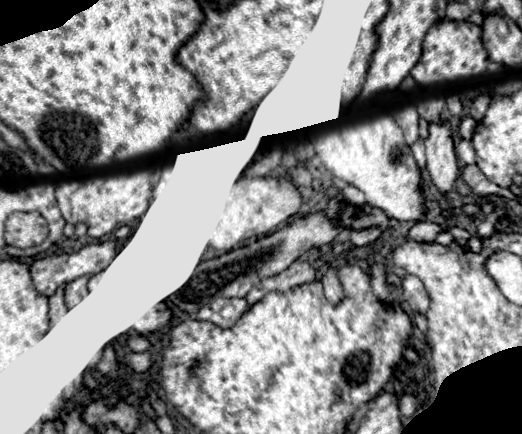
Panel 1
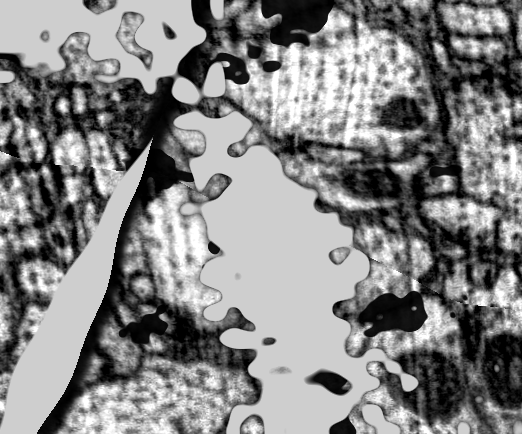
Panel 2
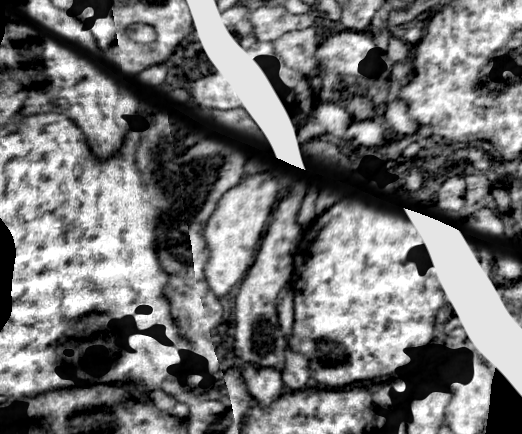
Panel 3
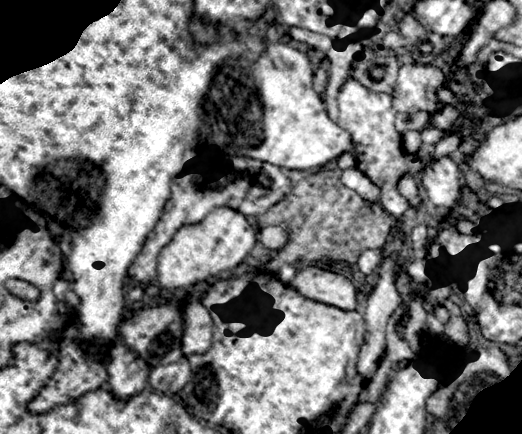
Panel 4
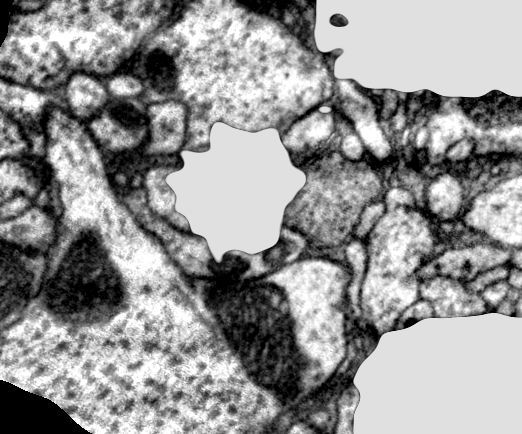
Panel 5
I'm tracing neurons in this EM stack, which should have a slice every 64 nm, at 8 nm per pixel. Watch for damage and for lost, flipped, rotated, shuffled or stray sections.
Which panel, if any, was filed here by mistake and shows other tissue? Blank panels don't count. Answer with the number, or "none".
none

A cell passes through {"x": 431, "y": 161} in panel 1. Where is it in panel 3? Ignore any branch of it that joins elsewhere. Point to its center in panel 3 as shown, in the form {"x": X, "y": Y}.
{"x": 351, "y": 53}

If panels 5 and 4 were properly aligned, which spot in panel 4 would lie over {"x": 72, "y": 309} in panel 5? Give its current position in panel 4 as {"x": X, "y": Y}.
{"x": 55, "y": 175}

